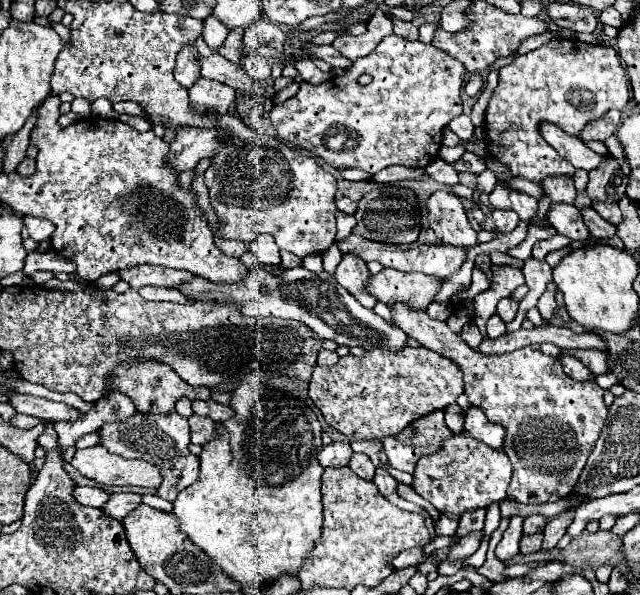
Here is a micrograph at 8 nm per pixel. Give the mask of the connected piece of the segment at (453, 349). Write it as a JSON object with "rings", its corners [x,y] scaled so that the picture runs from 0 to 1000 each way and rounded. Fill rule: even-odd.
{"rings":[[[625,509],[625,513],[609,513],[609,523],[613,523],[613,533],[616,533],[619,546],[622,546],[634,563],[647,566],[659,583],[669,583],[669,587],[675,587],[675,590],[681,590],[681,593],[688,593],[688,597],[697,597],[703,607],[709,607],[709,610],[722,620],[722,627],[725,627],[725,661],[728,661],[728,667],[734,671],[734,677],[738,677],[741,684],[753,687],[766,708],[788,714],[788,721],[791,721],[791,731],[788,731],[788,758],[794,761],[794,768],[797,768],[797,775],[800,775],[800,785],[803,785],[803,798],[800,798],[800,808],[797,808],[797,818],[794,818],[794,835],[800,835],[800,839],[809,842],[809,845],[838,845],[838,849],[841,849],[841,845],[872,842],[872,839],[881,839],[884,832],[891,832],[891,829],[897,825],[900,812],[903,812],[903,798],[906,798],[906,792],[913,788],[913,778],[916,778],[916,771],[919,771],[919,765],[922,765],[922,758],[925,758],[925,751],[928,751],[928,745],[931,745],[931,738],[934,738],[934,731],[938,731],[938,724],[941,724],[941,714],[944,714],[944,708],[947,708],[950,687],[947,687],[944,671],[941,671],[944,657],[941,657],[928,640],[913,640],[913,644],[909,644],[909,640],[900,640],[900,637],[888,634],[888,630],[878,624],[878,613],[875,613],[872,600],[856,600],[856,597],[850,597],[850,593],[844,593],[844,590],[834,590],[831,583],[816,583],[816,587],[806,587],[806,590],[797,590],[797,593],[788,593],[788,597],[759,597],[759,593],[753,593],[753,590],[747,590],[747,587],[738,587],[719,563],[713,563],[709,556],[703,556],[703,550],[700,550],[697,543],[681,539],[681,536],[672,536],[672,533],[666,529],[666,523],[644,523],[644,519],[638,519],[634,513],[628,513],[628,509]]]}

